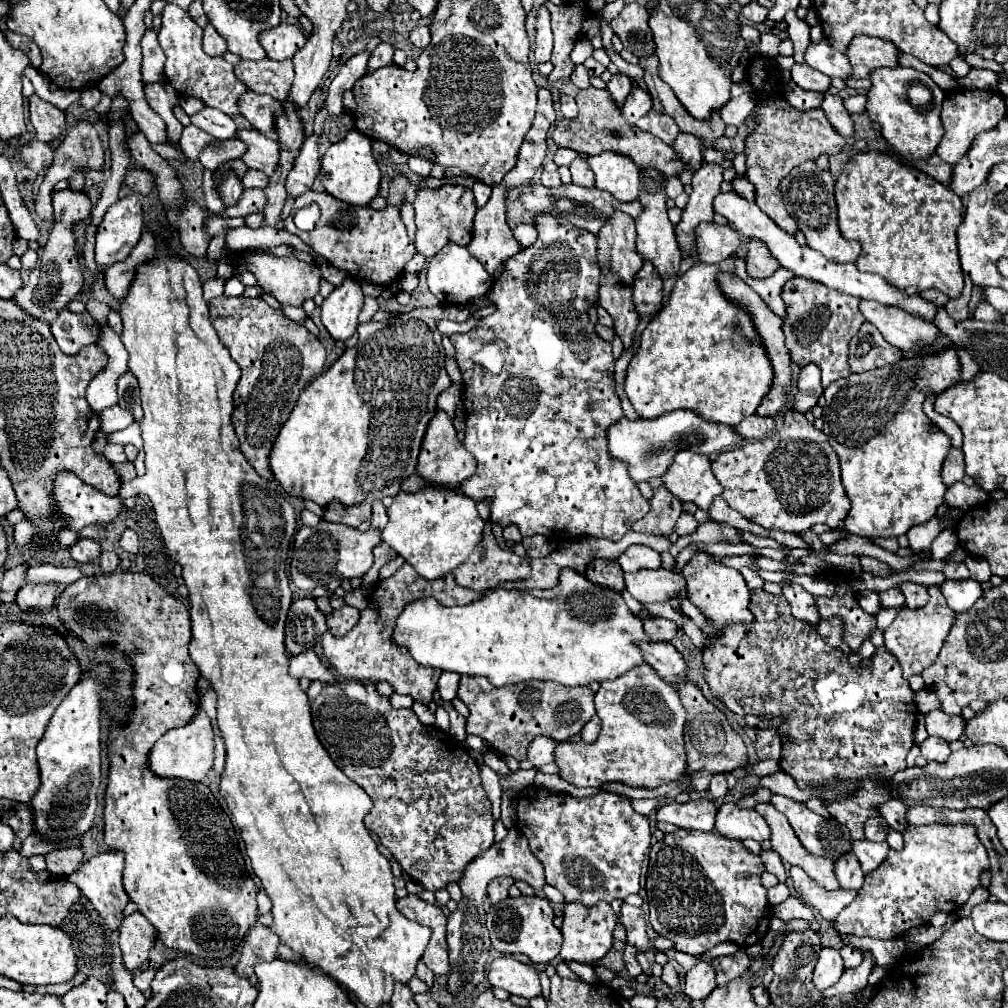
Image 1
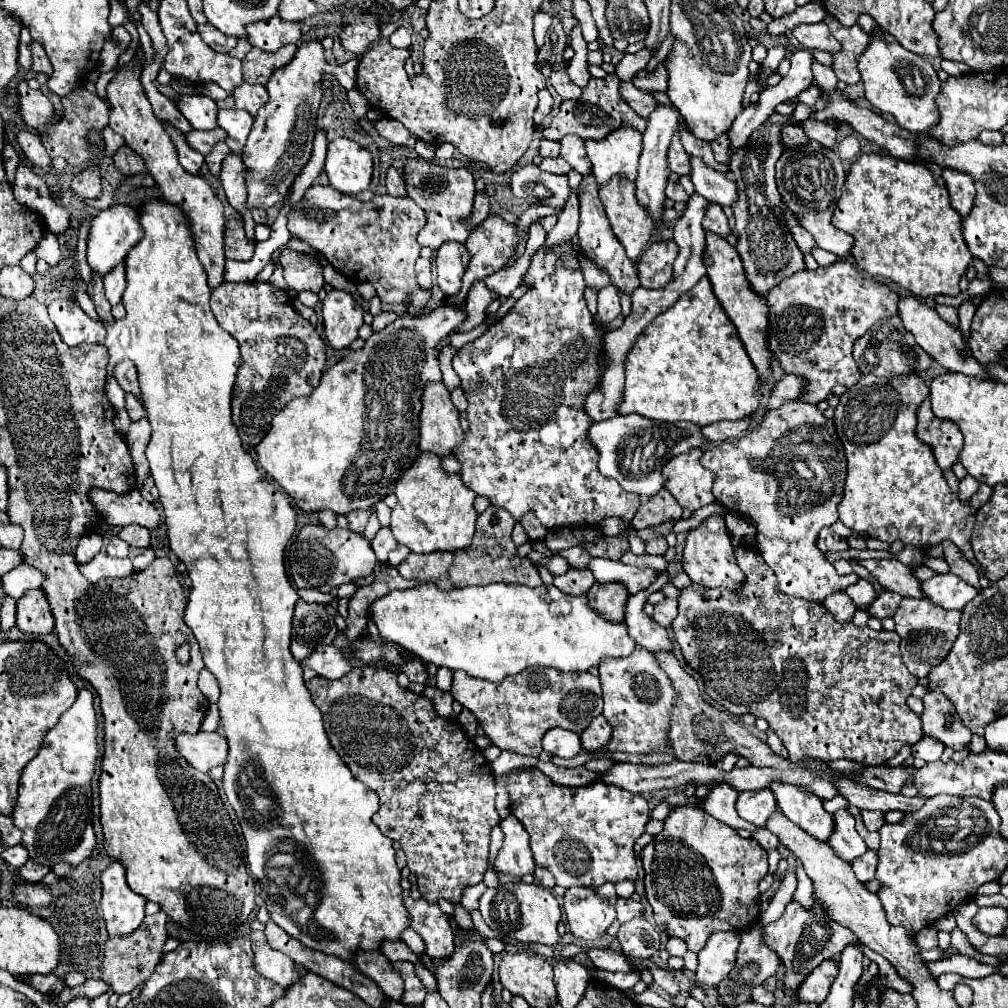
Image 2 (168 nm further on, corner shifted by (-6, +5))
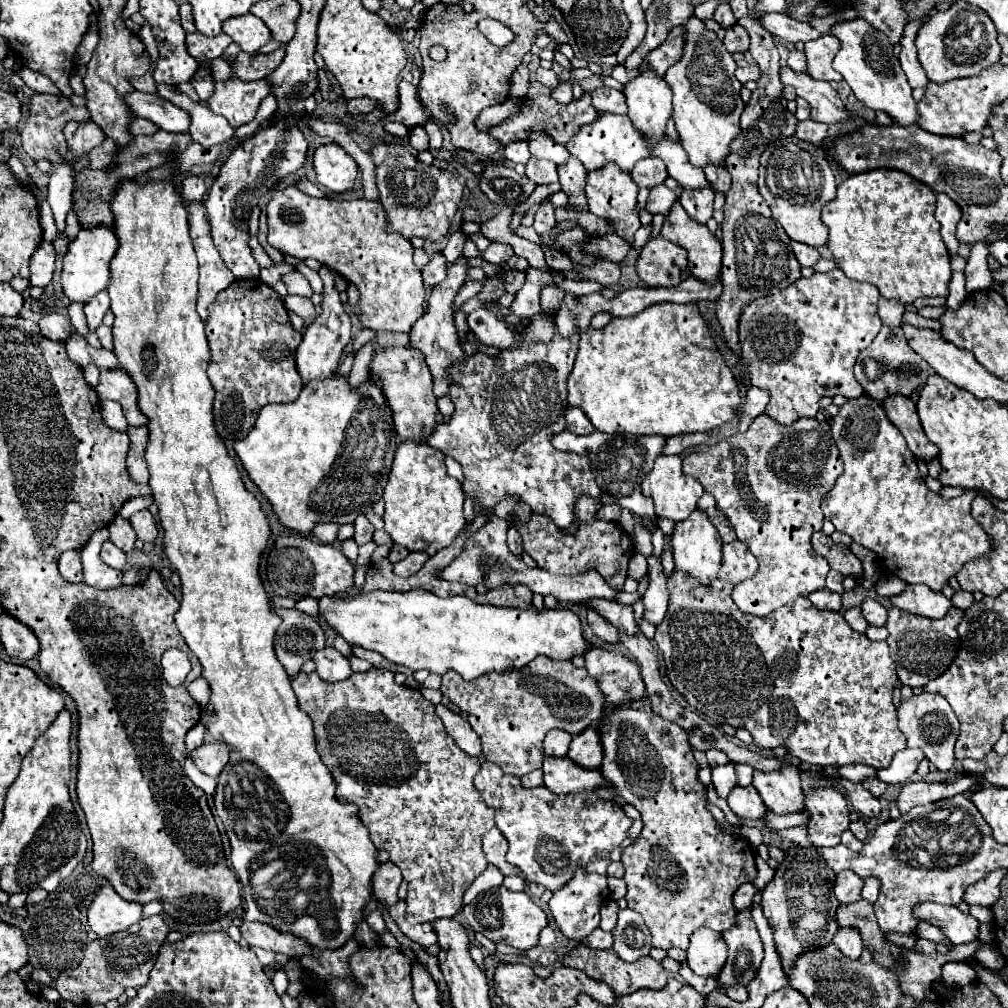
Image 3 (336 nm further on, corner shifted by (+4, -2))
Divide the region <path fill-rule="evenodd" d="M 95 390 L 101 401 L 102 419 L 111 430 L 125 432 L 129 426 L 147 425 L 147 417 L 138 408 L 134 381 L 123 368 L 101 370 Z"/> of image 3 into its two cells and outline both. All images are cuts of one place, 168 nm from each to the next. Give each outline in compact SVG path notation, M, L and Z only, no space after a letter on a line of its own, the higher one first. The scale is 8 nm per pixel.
M123 368L101 370L99 383L95 390L100 401L113 400L119 402L129 426L147 425L147 417L138 408L134 381Z
M113 400L101 401L101 413L104 423L113 431L125 432L129 428L119 402Z

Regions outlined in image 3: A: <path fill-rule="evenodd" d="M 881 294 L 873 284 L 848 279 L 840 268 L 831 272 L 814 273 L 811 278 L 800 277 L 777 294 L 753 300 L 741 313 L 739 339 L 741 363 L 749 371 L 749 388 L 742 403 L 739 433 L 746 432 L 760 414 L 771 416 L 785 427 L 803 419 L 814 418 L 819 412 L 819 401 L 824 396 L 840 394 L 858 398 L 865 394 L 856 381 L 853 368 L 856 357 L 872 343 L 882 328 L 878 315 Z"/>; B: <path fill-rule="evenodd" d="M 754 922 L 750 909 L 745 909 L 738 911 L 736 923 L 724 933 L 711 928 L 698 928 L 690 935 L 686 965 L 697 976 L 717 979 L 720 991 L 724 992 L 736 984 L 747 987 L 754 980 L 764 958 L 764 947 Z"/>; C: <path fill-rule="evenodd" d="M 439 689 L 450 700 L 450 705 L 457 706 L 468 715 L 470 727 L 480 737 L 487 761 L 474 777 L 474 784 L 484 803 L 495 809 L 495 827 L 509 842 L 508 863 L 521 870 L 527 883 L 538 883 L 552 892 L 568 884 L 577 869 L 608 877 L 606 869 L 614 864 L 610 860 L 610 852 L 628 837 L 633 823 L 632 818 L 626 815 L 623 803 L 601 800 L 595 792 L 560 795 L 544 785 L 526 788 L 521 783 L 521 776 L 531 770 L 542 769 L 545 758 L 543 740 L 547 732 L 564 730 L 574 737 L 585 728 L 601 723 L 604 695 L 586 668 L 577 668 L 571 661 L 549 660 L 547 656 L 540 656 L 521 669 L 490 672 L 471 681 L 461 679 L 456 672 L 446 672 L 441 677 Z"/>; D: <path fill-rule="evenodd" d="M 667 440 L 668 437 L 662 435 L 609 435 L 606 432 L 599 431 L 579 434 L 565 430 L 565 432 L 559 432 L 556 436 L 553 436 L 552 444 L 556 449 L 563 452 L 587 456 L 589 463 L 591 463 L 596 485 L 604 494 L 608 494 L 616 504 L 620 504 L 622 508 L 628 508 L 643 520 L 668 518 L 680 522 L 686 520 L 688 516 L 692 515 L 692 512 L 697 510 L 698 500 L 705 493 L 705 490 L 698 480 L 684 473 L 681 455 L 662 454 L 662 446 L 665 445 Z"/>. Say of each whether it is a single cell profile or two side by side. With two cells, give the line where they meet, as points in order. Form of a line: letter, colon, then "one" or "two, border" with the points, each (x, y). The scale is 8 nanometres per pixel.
A: two, border (749, 386), (763, 388), (768, 393), (769, 399), (763, 410), (764, 412)
B: two, border (723, 933), (722, 936), (727, 953), (726, 959), (716, 976), (717, 978)
C: two, border (487, 761), (497, 764), (505, 772), (520, 777)
D: two, border (661, 453), (640, 481), (640, 491), (652, 501), (658, 517)

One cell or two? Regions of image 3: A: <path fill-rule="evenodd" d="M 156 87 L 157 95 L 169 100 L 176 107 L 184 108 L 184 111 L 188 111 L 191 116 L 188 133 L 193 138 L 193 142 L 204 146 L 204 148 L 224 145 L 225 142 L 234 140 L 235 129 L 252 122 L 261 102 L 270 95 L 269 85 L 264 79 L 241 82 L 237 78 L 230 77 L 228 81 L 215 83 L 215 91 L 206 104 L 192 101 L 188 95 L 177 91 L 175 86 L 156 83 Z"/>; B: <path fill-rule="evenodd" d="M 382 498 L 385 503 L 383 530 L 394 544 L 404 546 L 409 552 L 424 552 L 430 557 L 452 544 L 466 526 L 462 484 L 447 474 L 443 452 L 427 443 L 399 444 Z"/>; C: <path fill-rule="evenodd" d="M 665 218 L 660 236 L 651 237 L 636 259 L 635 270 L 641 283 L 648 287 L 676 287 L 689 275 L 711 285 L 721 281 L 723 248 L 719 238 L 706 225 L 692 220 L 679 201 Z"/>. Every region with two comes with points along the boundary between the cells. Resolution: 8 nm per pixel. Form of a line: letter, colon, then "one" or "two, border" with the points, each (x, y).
A: two, border (205, 104), (213, 113), (221, 115), (235, 128)
B: one
C: two, border (660, 235), (677, 243), (686, 252), (687, 267), (691, 274)

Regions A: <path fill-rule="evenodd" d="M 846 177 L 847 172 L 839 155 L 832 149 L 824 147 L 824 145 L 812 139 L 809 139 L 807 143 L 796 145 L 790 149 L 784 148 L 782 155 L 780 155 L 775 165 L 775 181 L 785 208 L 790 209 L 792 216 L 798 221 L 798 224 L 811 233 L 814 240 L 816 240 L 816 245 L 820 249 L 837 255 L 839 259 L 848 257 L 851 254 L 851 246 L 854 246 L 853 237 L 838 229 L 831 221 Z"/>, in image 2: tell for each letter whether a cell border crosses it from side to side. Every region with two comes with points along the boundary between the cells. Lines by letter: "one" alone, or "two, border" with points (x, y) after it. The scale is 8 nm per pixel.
A: one

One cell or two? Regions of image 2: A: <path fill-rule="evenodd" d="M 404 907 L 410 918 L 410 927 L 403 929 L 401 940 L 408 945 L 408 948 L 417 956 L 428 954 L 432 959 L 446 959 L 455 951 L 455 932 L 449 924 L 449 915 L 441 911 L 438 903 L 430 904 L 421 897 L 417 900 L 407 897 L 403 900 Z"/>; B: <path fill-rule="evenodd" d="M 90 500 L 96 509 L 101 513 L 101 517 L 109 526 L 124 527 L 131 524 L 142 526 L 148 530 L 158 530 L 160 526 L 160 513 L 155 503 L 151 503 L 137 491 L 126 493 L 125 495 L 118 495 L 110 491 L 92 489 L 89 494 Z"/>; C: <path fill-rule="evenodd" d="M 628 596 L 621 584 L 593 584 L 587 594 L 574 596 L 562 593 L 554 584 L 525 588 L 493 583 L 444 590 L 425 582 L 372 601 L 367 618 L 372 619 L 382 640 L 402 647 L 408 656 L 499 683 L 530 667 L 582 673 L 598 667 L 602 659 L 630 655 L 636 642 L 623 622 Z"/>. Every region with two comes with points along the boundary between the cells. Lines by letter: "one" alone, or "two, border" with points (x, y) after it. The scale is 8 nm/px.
A: two, border (410, 926), (421, 938), (425, 952)
B: one
C: two, border (586, 594), (585, 597), (589, 606), (599, 616), (611, 622), (622, 622)

